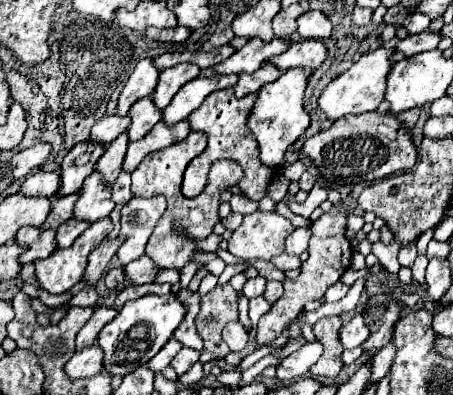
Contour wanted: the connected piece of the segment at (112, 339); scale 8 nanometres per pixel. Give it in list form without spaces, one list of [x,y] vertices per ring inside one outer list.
[[[150,293],[140,299],[128,301],[118,313],[118,317],[110,321],[98,337],[98,345],[104,349],[104,369],[108,369],[112,375],[128,375],[138,367],[146,365],[168,343],[172,331],[176,331],[184,315],[186,307],[182,305],[182,301],[176,299],[174,293],[168,295]]]

